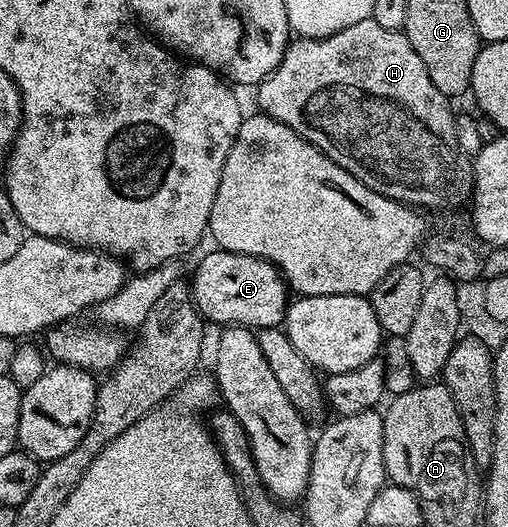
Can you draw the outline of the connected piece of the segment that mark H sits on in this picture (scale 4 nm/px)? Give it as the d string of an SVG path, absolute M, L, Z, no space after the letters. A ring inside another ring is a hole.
M371 18L331 36L291 39L283 60L256 91L265 115L296 130L364 186L419 210L454 208L471 199L474 169L471 157L464 155L456 142L455 109L450 109L448 97L432 86L428 69L420 62L420 54L412 50L405 31L384 30Z

